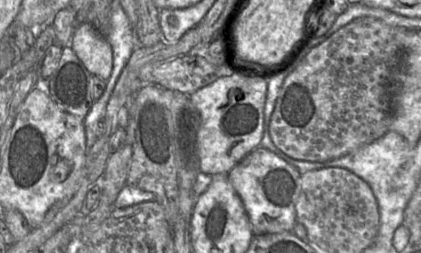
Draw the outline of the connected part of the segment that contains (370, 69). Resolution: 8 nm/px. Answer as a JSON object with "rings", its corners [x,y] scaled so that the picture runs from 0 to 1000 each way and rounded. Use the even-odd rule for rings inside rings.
{"rings":[[[888,67],[848,71],[694,261],[701,269],[675,316],[639,486],[641,545],[665,597],[705,632],[770,640],[836,605],[919,526],[952,233],[938,111]]]}

